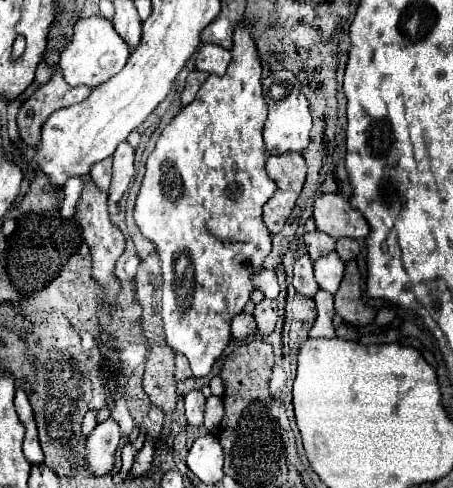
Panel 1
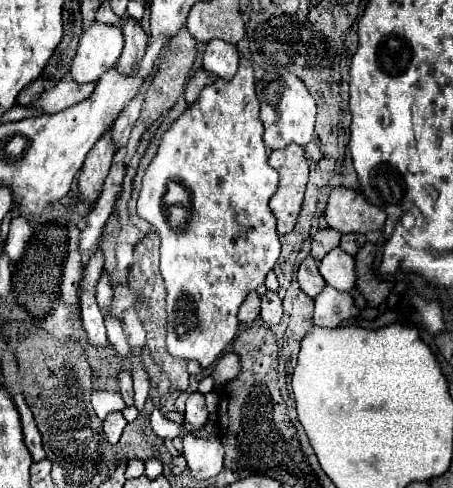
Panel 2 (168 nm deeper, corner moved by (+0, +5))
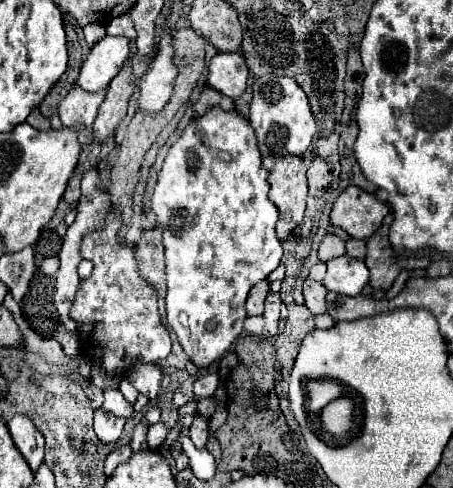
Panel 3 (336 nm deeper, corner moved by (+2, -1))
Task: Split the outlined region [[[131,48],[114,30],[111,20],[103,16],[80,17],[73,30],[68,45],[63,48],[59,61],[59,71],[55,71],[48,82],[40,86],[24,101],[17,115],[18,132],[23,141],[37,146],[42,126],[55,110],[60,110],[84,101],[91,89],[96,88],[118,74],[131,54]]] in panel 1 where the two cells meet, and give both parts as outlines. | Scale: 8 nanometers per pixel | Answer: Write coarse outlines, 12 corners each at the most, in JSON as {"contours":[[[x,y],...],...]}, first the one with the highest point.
{"contours":[[[100,15],[80,17],[59,69],[93,89],[118,74],[131,51]],[[61,71],[24,101],[23,141],[37,146],[55,110],[84,101],[91,88],[70,86]]]}

